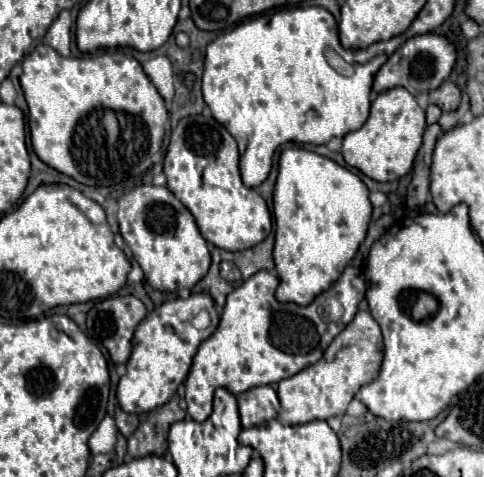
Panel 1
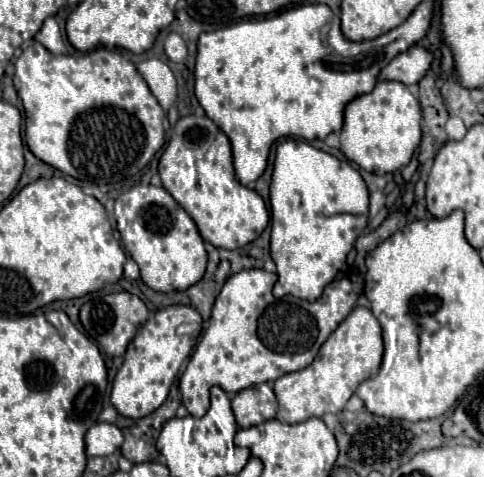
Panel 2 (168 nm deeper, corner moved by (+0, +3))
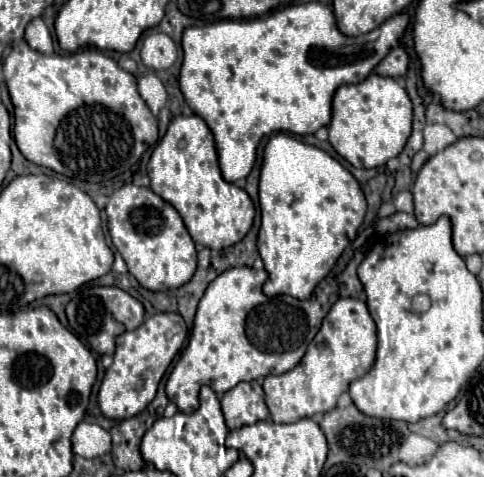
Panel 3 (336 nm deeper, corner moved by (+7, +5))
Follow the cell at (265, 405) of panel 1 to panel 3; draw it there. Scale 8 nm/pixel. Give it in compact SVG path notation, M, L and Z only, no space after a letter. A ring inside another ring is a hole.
M241 382L225 392L221 398L221 408L229 430L269 418L265 394L259 382Z

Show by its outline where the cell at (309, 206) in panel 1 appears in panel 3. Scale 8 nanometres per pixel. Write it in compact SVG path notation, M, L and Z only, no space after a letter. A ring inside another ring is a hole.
M273 134L263 150L263 166L259 180L259 208L261 228L257 236L257 248L269 274L263 292L267 296L287 294L299 300L307 300L313 288L331 272L341 252L356 238L365 218L367 202L361 186L353 174L331 158L325 150L303 144L289 134Z

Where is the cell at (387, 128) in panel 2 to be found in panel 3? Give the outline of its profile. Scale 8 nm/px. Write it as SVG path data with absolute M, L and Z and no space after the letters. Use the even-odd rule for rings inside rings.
M373 72L359 84L345 84L335 90L329 142L355 168L377 168L401 154L411 134L411 120L413 106L405 88L397 80Z

